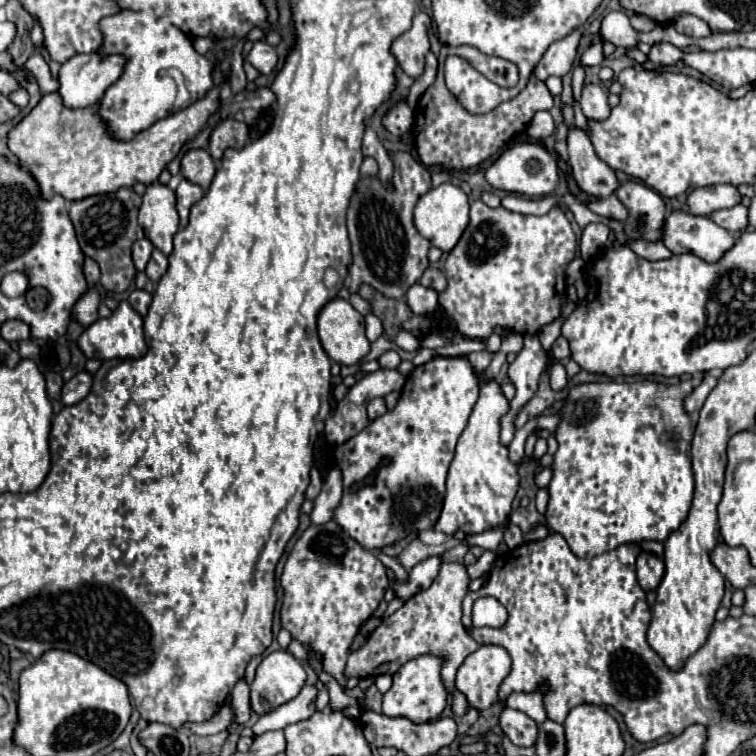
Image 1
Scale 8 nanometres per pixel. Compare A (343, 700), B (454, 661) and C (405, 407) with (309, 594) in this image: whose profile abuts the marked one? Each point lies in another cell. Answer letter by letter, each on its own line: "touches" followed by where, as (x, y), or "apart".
A: touches (334, 679)
B: touches (345, 666)
C: touches (351, 536)

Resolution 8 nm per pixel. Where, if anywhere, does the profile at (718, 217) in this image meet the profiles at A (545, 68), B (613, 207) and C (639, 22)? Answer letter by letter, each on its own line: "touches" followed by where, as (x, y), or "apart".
A: apart
B: apart
C: apart

